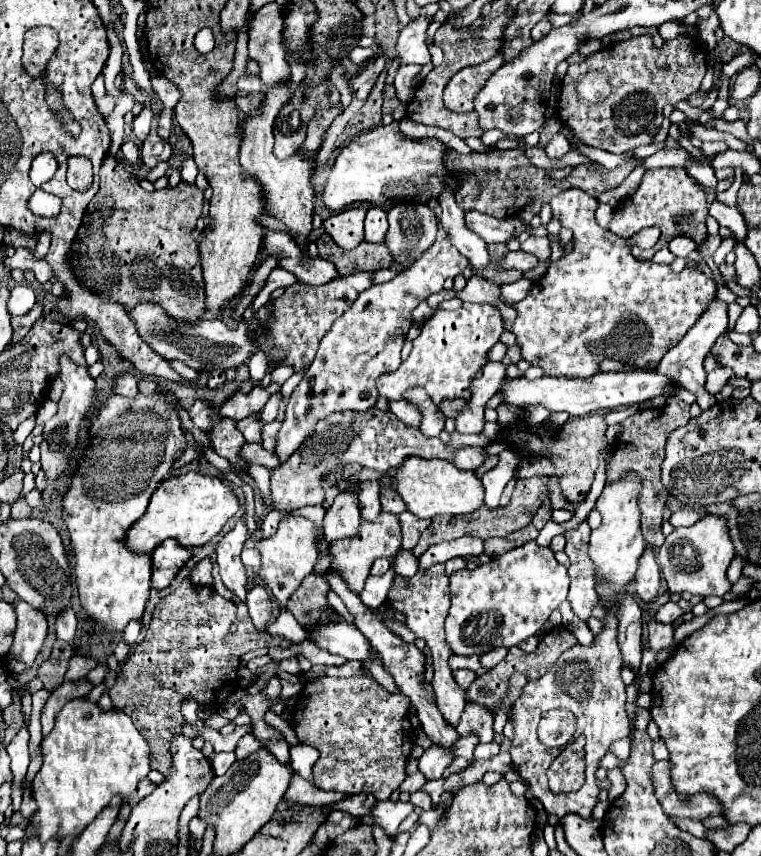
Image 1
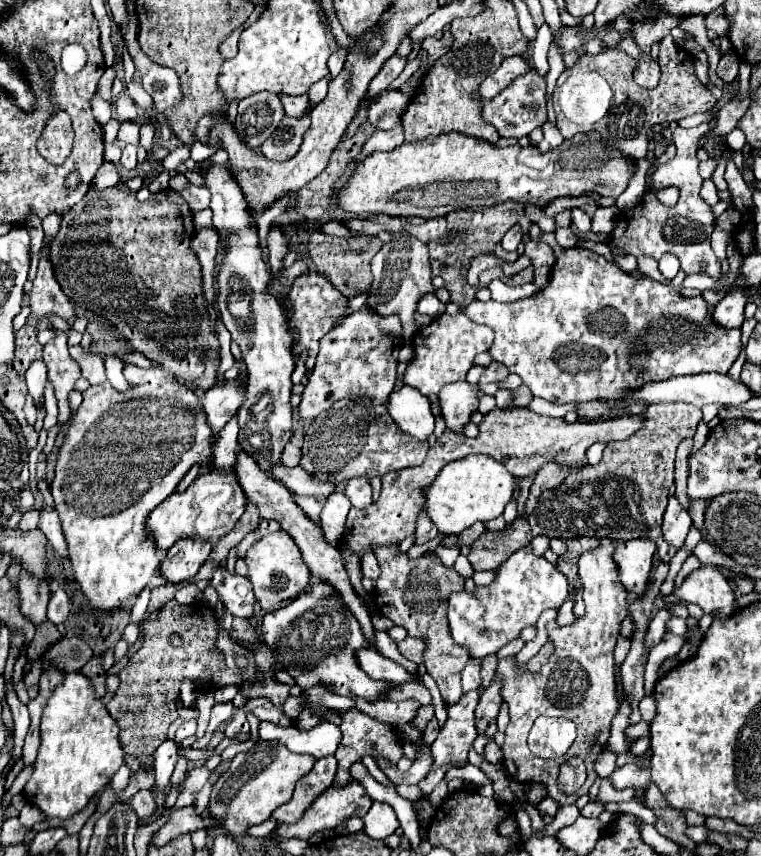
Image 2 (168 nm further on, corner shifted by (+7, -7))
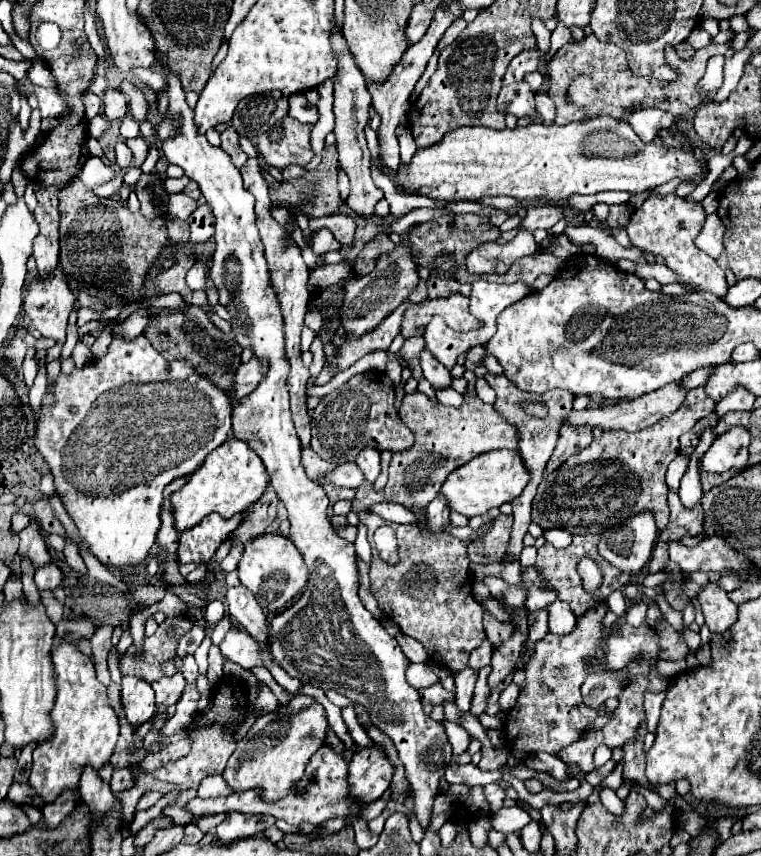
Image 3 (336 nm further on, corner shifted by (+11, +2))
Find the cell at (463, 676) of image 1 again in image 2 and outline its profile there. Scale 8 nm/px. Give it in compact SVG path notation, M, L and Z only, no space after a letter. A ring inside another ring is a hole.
M469 658L467 666L463 668L463 674L461 674L463 692L467 692L467 690L477 690L477 688L479 688L479 684L481 684L479 670L481 670L481 660L479 660L479 658Z

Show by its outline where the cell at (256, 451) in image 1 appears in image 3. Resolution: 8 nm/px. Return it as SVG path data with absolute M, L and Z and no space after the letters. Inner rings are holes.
M355 463L337 465L333 471L321 475L323 483L329 483L333 487L359 487L363 483L363 473Z

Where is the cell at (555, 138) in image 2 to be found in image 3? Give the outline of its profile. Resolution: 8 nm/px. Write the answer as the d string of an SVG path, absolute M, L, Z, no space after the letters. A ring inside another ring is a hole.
M535 95L537 101L537 117L541 123L553 123L555 121L555 105L549 99L549 95Z

